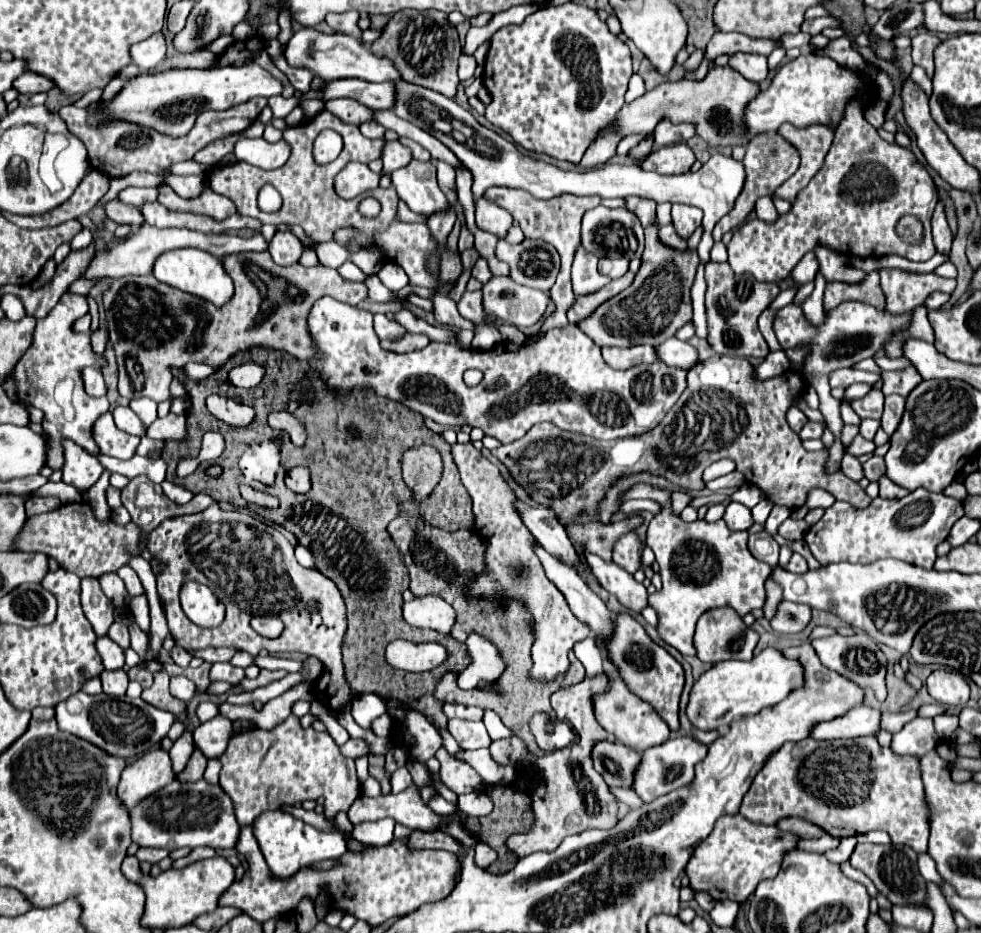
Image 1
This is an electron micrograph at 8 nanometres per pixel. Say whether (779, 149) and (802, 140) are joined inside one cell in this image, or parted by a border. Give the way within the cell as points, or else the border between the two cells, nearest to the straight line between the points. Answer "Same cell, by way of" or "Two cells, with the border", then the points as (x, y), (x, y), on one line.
Two cells, with the border (773, 195), (773, 192), (798, 170), (800, 164), (798, 150), (776, 133)

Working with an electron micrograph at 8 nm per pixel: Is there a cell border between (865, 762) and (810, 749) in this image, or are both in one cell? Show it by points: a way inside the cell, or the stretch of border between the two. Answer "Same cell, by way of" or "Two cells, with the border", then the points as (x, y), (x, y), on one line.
Same cell, by way of (817, 745)

